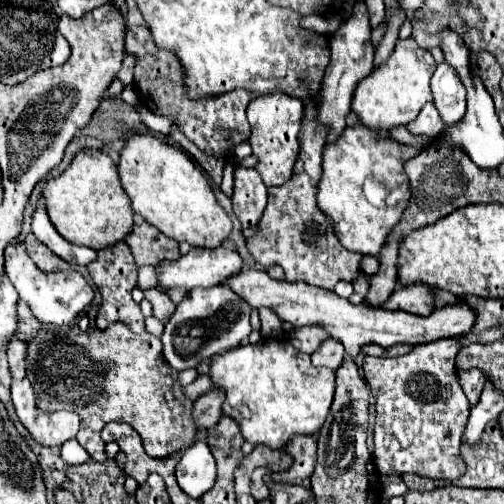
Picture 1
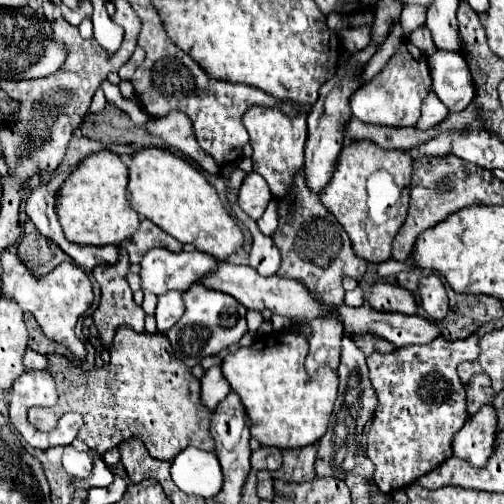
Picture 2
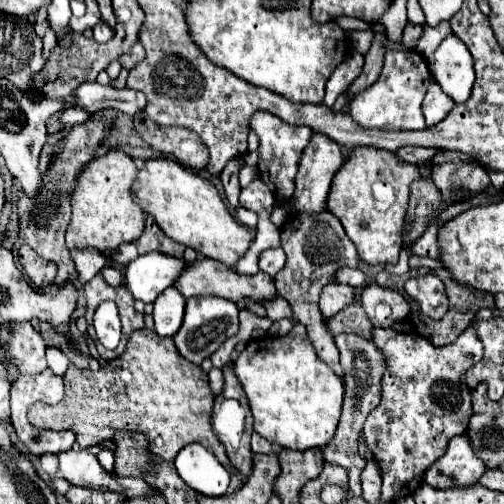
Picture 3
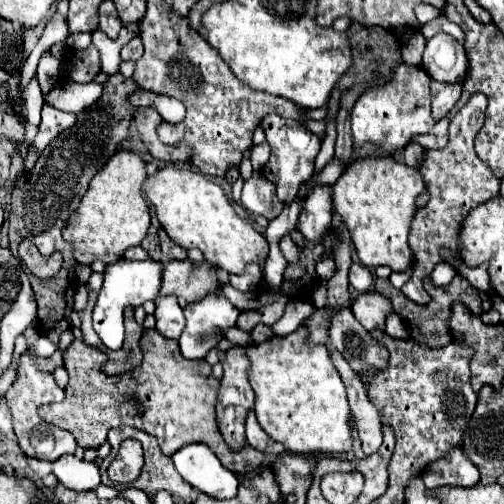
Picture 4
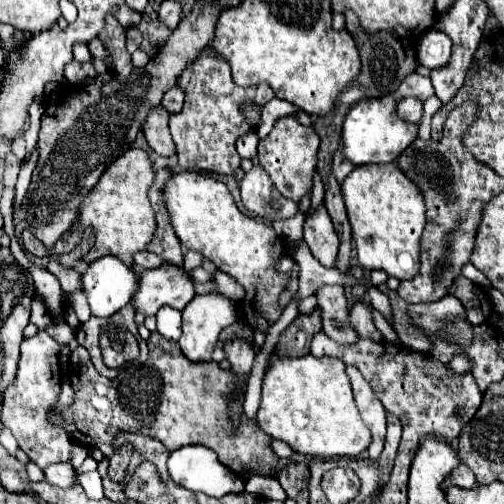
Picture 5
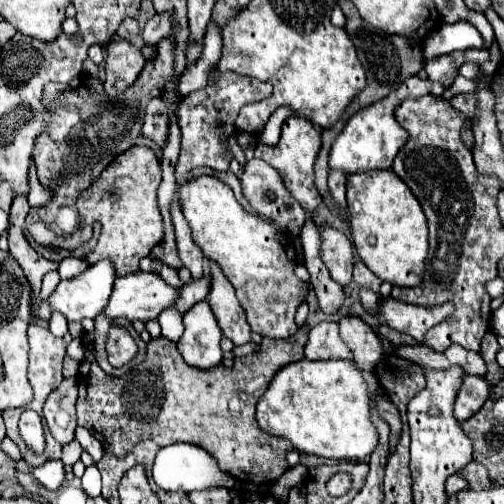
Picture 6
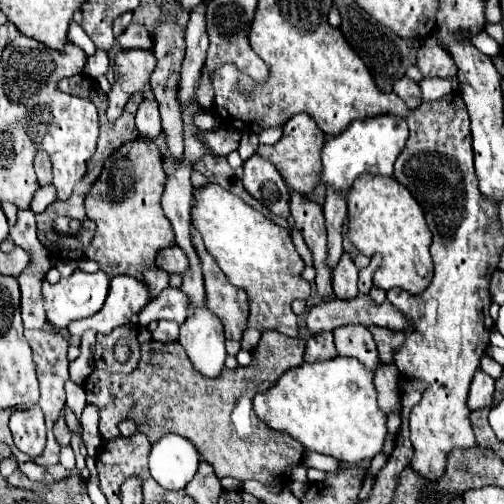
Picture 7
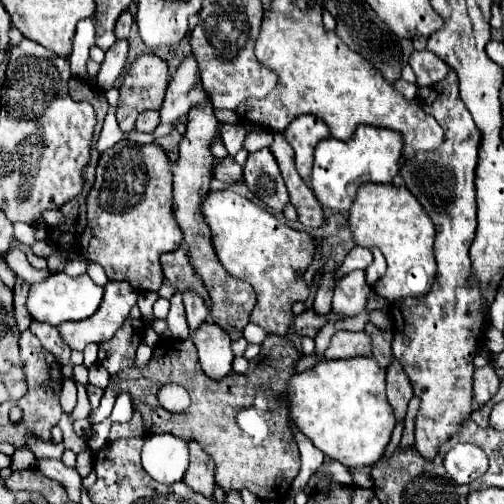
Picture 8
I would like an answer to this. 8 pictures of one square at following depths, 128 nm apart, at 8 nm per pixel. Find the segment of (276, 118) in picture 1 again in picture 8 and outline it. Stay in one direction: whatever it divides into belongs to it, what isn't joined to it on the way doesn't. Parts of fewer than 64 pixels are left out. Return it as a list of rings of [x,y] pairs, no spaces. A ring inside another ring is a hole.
[[[298,116],[288,130],[284,130],[286,140],[290,142],[290,146],[294,148],[296,154],[296,170],[302,178],[310,176],[312,172],[312,162],[314,162],[314,148],[318,142],[330,138],[330,130],[328,126],[316,118],[316,116]]]

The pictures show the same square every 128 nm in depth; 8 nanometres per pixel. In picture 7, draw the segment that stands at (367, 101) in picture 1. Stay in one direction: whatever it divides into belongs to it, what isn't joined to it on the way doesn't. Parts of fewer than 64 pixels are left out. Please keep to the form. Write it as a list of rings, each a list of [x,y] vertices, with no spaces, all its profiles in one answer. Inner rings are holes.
[[[406,76],[396,82],[396,94],[404,100],[408,107],[417,108],[422,102],[419,84]],[[376,116],[372,120],[354,120],[340,136],[324,142],[322,176],[320,176],[322,186],[346,196],[354,180],[364,172],[370,172],[376,176],[392,176],[394,162],[402,152],[406,140],[408,140],[408,126],[404,124],[404,120],[396,116]]]

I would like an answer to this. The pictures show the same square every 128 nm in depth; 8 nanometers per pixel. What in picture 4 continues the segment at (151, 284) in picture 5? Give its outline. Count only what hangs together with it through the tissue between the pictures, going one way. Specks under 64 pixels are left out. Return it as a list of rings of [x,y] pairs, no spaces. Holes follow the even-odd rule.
[[[172,260],[164,266],[164,272],[162,272],[162,286],[158,290],[158,296],[176,296],[178,298],[178,304],[184,308],[186,304],[190,302],[196,302],[200,300],[200,296],[206,296],[206,294],[220,294],[220,282],[216,278],[216,266],[208,264],[208,262],[190,262],[190,260]]]

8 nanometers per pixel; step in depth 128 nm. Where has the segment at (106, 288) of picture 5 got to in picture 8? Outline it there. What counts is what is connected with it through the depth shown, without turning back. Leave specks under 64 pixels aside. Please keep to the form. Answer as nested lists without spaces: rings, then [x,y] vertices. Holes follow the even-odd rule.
[[[60,272],[60,274],[50,274],[46,280],[30,286],[26,308],[34,320],[58,326],[62,322],[70,322],[70,320],[76,322],[76,320],[90,318],[98,310],[98,306],[102,302],[102,294],[104,294],[104,290],[100,286],[96,286],[90,276],[72,278],[64,272]]]

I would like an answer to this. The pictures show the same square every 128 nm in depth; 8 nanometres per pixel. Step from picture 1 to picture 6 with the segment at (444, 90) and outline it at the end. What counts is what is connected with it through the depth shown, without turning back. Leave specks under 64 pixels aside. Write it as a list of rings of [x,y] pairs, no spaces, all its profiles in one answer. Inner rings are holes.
[[[468,22],[440,24],[424,40],[424,56],[426,58],[438,56],[438,54],[450,54],[456,50],[468,50],[468,48],[478,48],[478,50],[484,48],[484,38]]]

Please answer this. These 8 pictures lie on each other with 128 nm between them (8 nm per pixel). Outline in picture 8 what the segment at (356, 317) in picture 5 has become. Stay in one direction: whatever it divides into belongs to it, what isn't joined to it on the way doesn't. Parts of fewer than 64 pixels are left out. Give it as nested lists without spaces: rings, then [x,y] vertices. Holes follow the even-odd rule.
[[[336,332],[324,352],[326,360],[370,356],[370,340],[364,332]]]

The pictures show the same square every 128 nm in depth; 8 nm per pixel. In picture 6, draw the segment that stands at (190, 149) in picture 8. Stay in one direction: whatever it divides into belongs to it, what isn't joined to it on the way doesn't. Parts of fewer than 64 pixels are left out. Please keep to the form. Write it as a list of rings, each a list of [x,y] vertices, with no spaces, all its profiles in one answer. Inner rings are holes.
[[[210,260],[210,294],[208,304],[218,320],[218,326],[226,338],[230,338],[236,346],[250,342],[250,326],[246,322],[244,308],[234,294],[232,284],[220,272],[220,266]]]

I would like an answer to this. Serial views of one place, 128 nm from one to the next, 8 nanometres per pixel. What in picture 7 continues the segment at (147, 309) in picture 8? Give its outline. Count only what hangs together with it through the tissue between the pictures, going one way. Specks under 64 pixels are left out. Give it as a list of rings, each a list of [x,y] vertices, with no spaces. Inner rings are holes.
[[[154,268],[154,270],[148,270],[144,274],[144,284],[150,292],[150,300],[154,300],[166,286],[168,286],[168,274],[160,268]]]

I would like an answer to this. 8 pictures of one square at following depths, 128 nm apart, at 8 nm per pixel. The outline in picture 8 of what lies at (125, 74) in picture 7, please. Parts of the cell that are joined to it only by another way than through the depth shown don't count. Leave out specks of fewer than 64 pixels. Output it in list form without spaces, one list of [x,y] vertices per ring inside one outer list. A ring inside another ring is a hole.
[[[140,54],[136,58],[136,62],[130,66],[130,70],[124,76],[124,84],[120,88],[120,104],[116,108],[116,118],[118,118],[118,126],[122,132],[128,134],[134,130],[138,114],[160,108],[168,82],[170,82],[170,72],[168,72],[166,60],[162,60],[156,54]]]

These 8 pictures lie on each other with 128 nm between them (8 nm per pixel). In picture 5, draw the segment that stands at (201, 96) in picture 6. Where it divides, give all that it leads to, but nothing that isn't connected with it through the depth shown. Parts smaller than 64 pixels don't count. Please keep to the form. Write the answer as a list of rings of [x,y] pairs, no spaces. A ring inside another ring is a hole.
[[[208,48],[200,52],[198,62],[202,64],[202,78],[194,78],[194,70],[186,68],[178,80],[178,86],[184,90],[184,108],[178,114],[170,114],[170,134],[176,144],[176,158],[182,170],[208,170],[216,174],[234,174],[240,166],[240,156],[236,152],[236,138],[250,132],[252,128],[244,124],[240,114],[242,102],[266,104],[274,98],[270,84],[258,84],[250,88],[240,88],[232,82],[230,64],[210,52]]]

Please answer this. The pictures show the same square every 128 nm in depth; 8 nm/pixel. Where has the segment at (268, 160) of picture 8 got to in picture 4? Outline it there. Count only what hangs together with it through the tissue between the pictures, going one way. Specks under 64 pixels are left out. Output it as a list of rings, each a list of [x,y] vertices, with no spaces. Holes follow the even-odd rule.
[[[254,172],[246,180],[242,188],[242,204],[252,214],[264,216],[268,220],[274,220],[284,210],[284,204],[276,196],[274,184],[266,180],[260,172]]]

